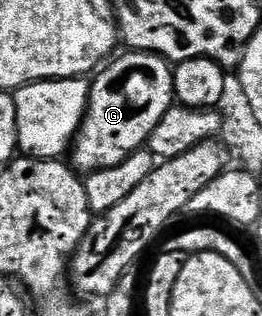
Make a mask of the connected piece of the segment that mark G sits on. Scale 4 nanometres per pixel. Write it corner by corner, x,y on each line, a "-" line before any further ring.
125,51
119,57
110,60
94,76
90,84
88,111
70,148
70,164
83,175
120,166
136,154
133,153
136,149
144,150
151,131
159,127
159,119
163,119
175,104
174,66
170,62
158,53

